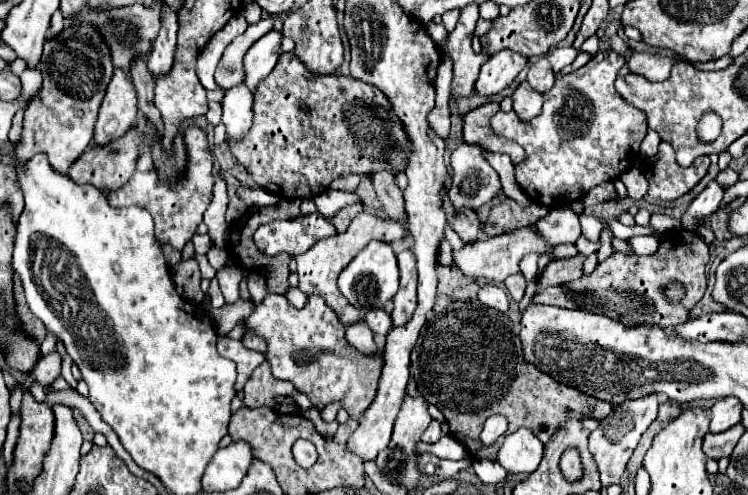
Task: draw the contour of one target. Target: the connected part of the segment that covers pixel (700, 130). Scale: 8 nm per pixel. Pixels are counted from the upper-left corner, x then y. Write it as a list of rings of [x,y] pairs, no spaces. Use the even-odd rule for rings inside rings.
[[[708,112],[697,125],[697,135],[702,142],[710,143],[719,136],[721,127],[721,118],[714,112]]]

